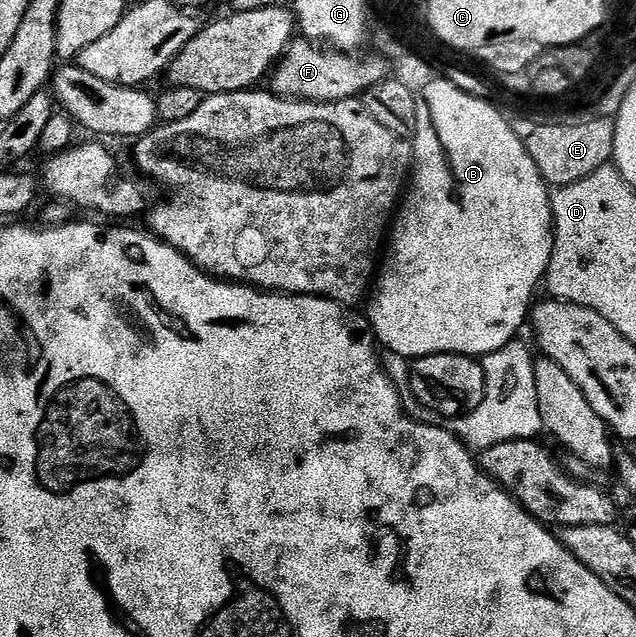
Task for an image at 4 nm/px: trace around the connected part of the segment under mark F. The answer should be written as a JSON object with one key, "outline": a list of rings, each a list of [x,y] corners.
{"outline":[[[311,40],[293,41],[270,75],[271,89],[282,98],[306,102],[340,102],[343,98],[356,98],[386,77],[386,62],[383,58],[356,56],[352,52],[325,48]]]}

